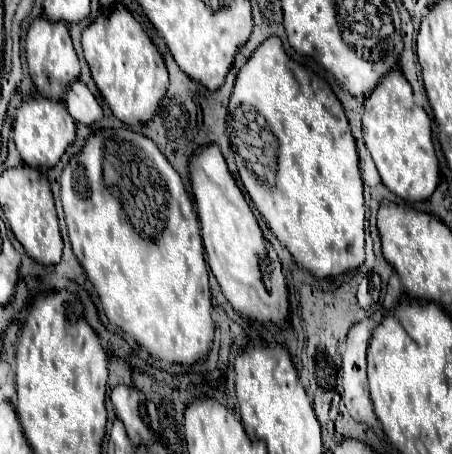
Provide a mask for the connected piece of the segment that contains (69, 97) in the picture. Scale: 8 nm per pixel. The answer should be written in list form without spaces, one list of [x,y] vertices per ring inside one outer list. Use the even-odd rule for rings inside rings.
[[[80,79],[72,83],[72,87],[66,91],[64,103],[76,123],[94,125],[102,119],[102,107],[98,105],[96,97],[90,93],[90,89]]]

